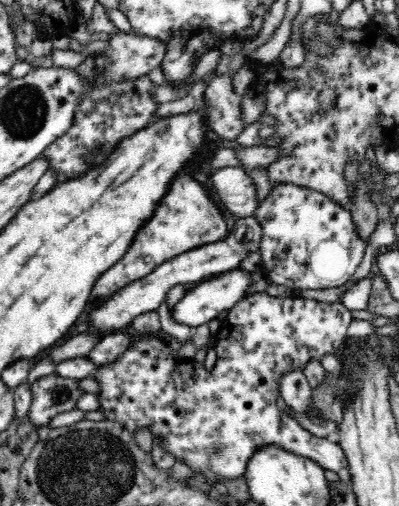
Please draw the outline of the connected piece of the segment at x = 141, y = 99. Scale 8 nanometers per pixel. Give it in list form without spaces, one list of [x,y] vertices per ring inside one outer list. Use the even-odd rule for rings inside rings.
[[[144,75],[134,81],[112,83],[108,87],[98,85],[92,89],[77,108],[73,127],[42,153],[50,159],[50,168],[58,172],[57,182],[78,177],[88,167],[102,163],[112,153],[113,147],[124,141],[124,137],[146,127],[150,120],[155,120],[153,113],[158,104],[154,104],[150,98],[154,86]]]

